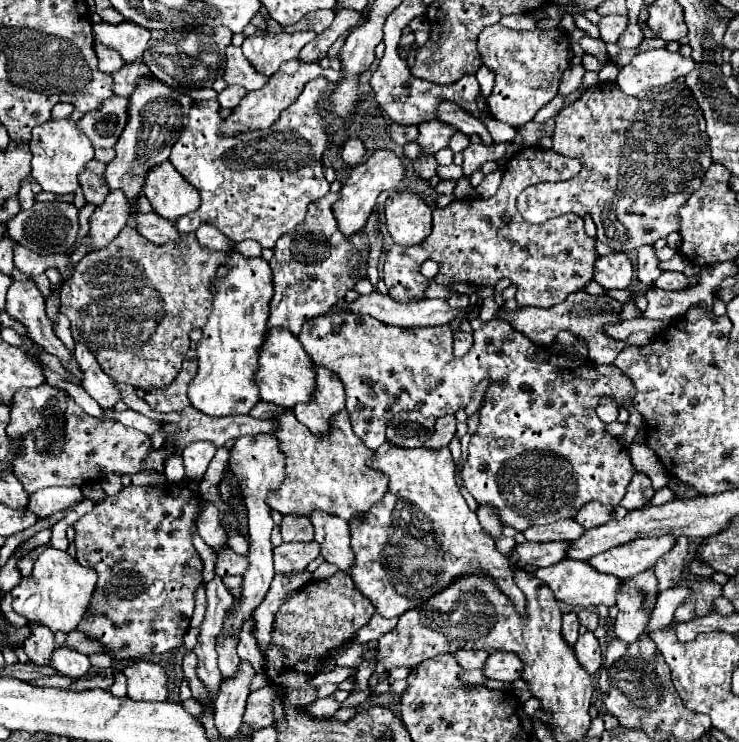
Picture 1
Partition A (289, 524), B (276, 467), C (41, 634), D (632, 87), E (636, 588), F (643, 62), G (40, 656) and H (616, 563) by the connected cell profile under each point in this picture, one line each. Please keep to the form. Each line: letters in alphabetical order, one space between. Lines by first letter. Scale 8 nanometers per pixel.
A
B
C G
D F
E
H

